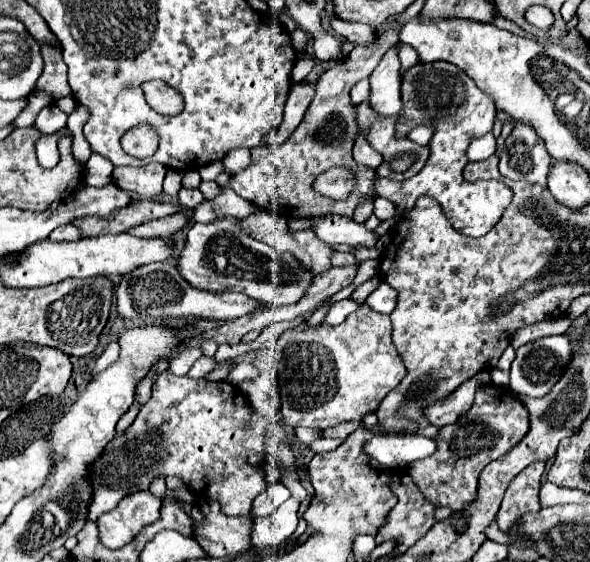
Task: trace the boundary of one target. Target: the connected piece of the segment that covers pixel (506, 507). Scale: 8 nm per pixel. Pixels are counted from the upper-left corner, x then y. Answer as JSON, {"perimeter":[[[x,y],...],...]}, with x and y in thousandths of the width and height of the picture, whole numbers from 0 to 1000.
{"perimeter":[[[902,822],[892,829],[861,865],[854,879],[851,904],[844,911],[844,936],[847,943],[861,943],[875,922],[885,922],[888,915],[915,907],[915,851],[922,843],[922,822]]]}

